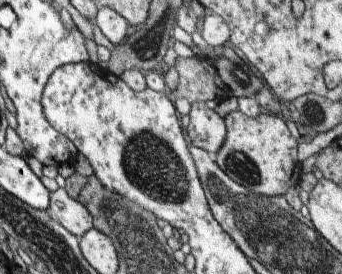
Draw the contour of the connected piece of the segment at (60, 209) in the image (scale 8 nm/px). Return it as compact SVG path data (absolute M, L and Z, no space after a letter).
M58 188L50 193L48 211L67 231L79 239L94 227L91 212L73 199L65 188Z

